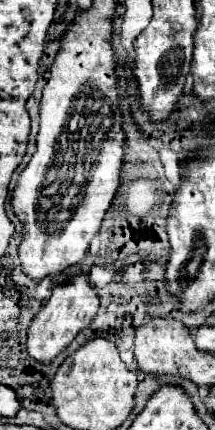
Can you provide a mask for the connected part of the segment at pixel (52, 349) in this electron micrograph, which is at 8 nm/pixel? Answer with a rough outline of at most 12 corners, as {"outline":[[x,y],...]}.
{"outline":[[87,273],[55,285],[31,321],[29,355],[51,363],[89,327],[99,295]]}

